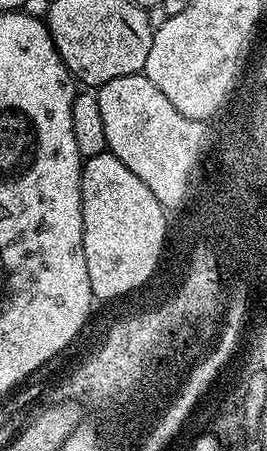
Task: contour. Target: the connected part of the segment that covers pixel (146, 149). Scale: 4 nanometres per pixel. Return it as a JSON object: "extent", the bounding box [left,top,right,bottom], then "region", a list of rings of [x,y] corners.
{"extent":[98,73,205,209],"region":[[[143,73],[114,77],[114,81],[101,85],[98,109],[102,109],[108,151],[158,197],[165,209],[178,206],[188,195],[188,182],[204,147],[205,124],[178,113],[178,109],[166,101],[166,93]]]}

